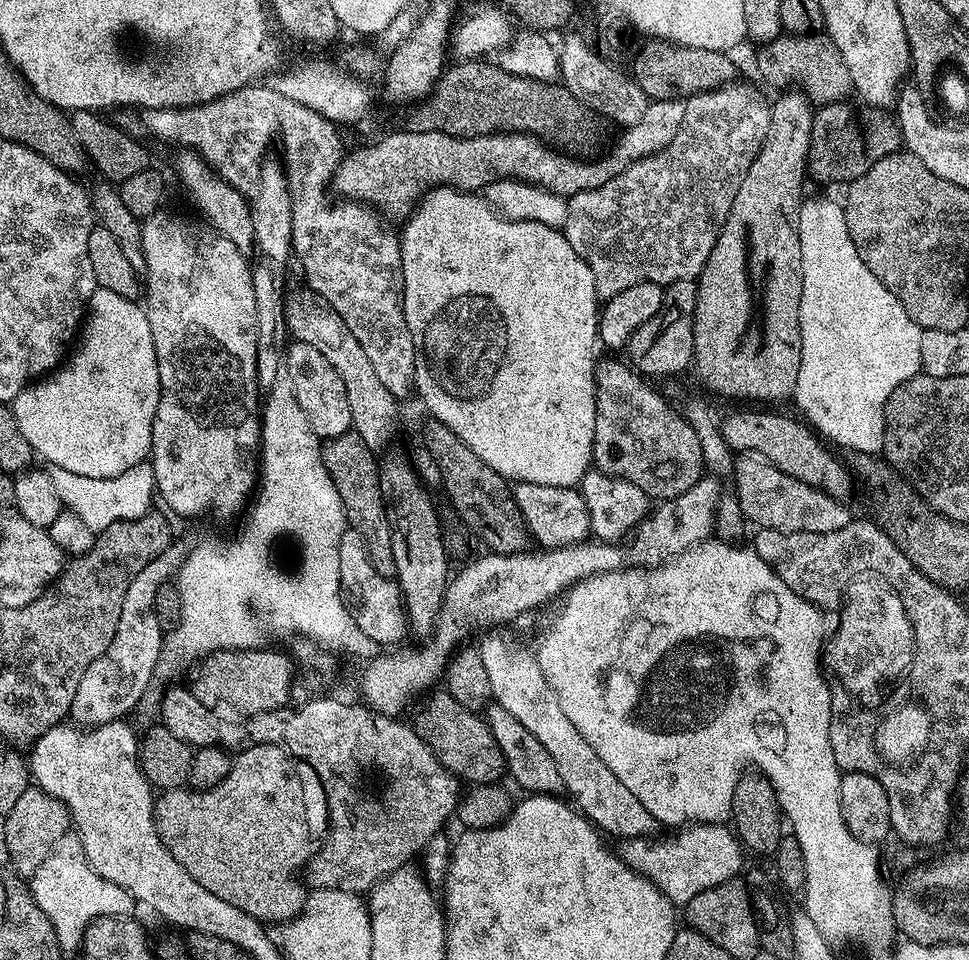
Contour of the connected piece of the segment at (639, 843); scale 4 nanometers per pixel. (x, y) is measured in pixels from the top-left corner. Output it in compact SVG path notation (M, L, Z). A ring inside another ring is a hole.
M690 824L679 829L680 837L668 836L665 840L657 838L628 838L618 848L622 859L638 874L642 874L662 894L666 894L673 906L686 906L702 890L710 890L727 880L735 880L740 872L740 852L742 845L733 829L724 824Z

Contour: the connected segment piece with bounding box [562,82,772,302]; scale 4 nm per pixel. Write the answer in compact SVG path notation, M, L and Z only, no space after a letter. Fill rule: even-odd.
M729 82L723 84L721 88L712 88L708 92L699 92L696 96L687 97L686 118L682 118L682 126L678 126L678 134L674 134L674 142L670 142L670 146L626 166L614 178L610 178L610 182L606 182L600 188L582 190L578 194L567 197L568 213L562 231L566 242L570 242L570 246L574 246L574 250L584 259L586 266L590 266L594 274L597 300L603 302L614 298L614 294L622 294L622 290L627 290L629 286L638 286L638 282L654 282L667 286L679 280L696 280L699 277L700 271L710 258L710 250L714 250L714 242L730 214L730 206L734 206L734 194L738 194L738 186L742 186L742 178L746 178L746 170L750 170L750 162L754 162L766 138L766 130L770 130L772 109L769 97L764 97L752 84L740 83Z

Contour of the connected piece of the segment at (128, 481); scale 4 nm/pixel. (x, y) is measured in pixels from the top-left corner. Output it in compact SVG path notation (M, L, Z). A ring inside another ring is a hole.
M145 462L136 466L130 466L124 474L118 474L114 478L86 478L86 474L73 474L69 468L51 466L47 469L50 482L54 482L54 490L58 490L58 498L61 505L67 511L78 514L90 530L99 534L114 522L123 520L137 520L147 512L153 511L152 496L157 495L156 479L151 463Z

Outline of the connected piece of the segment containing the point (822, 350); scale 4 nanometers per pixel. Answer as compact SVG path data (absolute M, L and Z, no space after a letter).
M805 199L800 205L798 234L802 246L802 362L794 401L805 412L807 423L837 449L871 456L883 453L884 408L896 388L922 372L922 330L858 254L846 226L846 214L837 201Z

